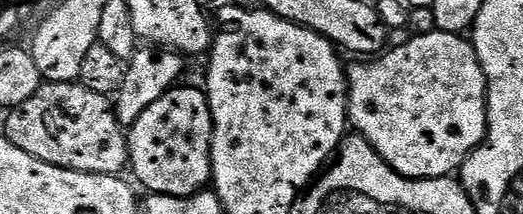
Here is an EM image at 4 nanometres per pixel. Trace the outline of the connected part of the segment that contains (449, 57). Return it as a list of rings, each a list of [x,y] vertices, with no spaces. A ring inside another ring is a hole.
[[[435,31],[430,34],[420,34],[411,36],[410,41],[403,45],[398,45],[394,50],[383,52],[375,56],[367,65],[349,66],[348,84],[350,86],[350,111],[348,121],[351,126],[356,128],[357,136],[368,139],[370,146],[389,163],[401,177],[412,177],[421,179],[423,177],[449,177],[457,174],[461,170],[462,164],[467,157],[486,140],[486,76],[478,62],[478,56],[473,44],[466,41],[465,36],[459,35],[454,31]]]

